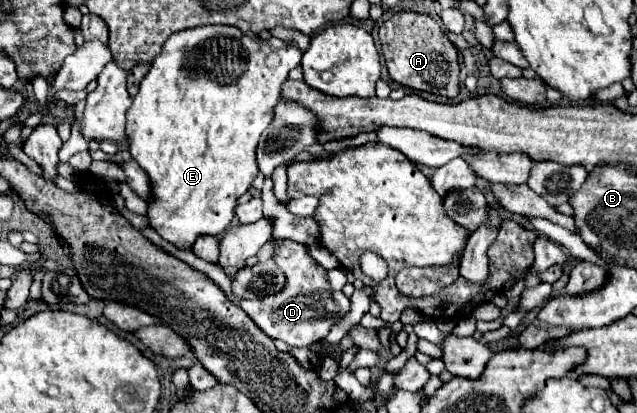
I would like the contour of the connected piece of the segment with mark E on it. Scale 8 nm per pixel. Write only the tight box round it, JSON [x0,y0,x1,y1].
[126,24,302,248]

